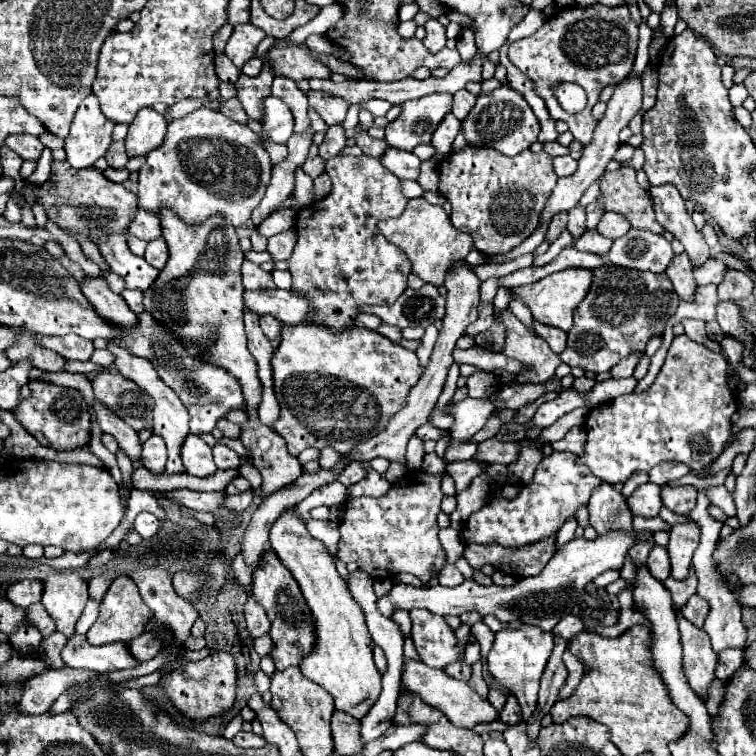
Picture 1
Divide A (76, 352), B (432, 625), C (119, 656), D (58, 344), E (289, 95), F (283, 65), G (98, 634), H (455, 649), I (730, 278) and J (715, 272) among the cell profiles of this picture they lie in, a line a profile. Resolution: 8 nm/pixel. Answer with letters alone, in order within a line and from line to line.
A D
B H
C
E
F
G
I
J

